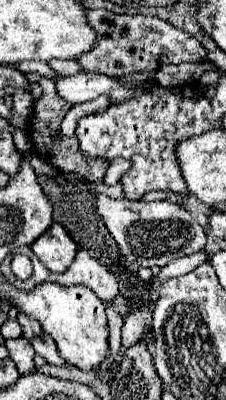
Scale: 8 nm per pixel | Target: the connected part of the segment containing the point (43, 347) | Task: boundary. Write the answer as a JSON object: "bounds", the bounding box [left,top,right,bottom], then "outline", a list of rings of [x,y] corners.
{"bounds":[33,333,65,365],"outline":[[[43,333],[43,335],[39,335],[39,337],[35,337],[33,341],[33,349],[35,349],[35,353],[37,355],[41,355],[41,357],[45,357],[47,359],[47,363],[53,363],[53,365],[65,365],[63,363],[63,359],[61,359],[61,355],[57,355],[59,351],[57,351],[57,347],[55,347],[55,341],[47,335],[47,333]]]}

